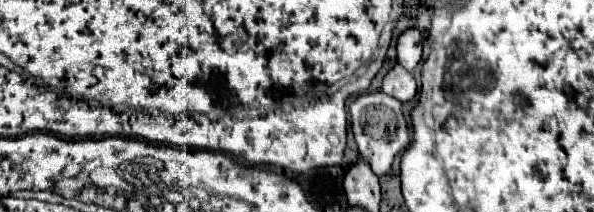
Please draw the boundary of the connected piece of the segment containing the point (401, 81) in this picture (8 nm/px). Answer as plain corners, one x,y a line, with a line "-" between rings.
394,66
386,78
384,78
384,84
382,84
382,92
386,92
388,96
400,100
402,104
404,102
410,102
416,94
416,82
414,82
414,76
410,72
406,72
402,66

